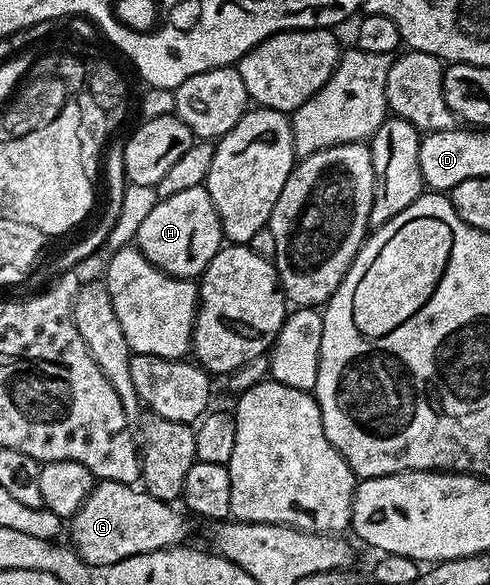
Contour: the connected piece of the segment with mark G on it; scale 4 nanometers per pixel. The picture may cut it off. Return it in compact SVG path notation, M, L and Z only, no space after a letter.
M97 481L86 496L86 500L78 508L78 512L72 515L70 545L87 566L107 568L135 554L163 550L165 546L179 546L189 541L188 522L175 510L177 508L175 505L150 496L148 491L143 488L137 489L138 491L136 489L135 485L127 482Z

